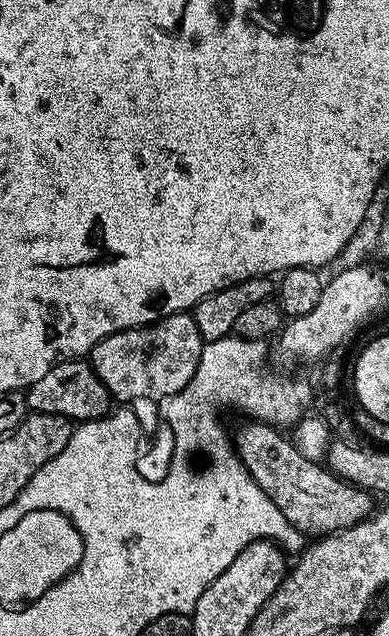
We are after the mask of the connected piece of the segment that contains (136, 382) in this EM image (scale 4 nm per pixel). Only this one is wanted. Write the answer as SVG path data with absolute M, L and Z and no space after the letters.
M192 312L173 313L154 321L152 325L141 325L138 329L124 329L104 337L87 357L95 375L107 387L110 398L121 403L133 403L138 399L168 399L177 396L195 375L199 367L202 347L199 327L195 327Z

